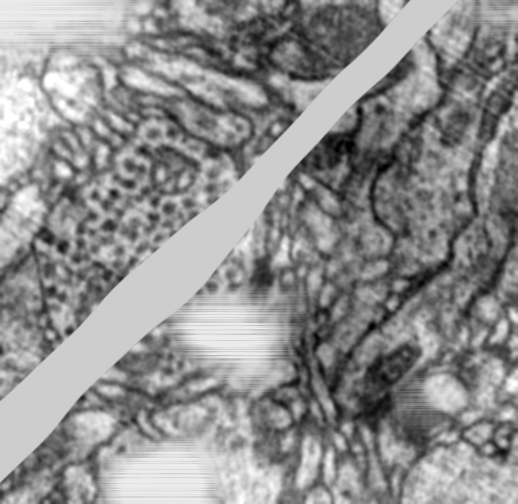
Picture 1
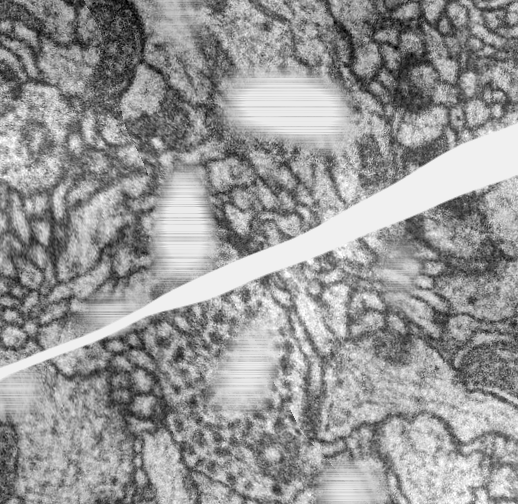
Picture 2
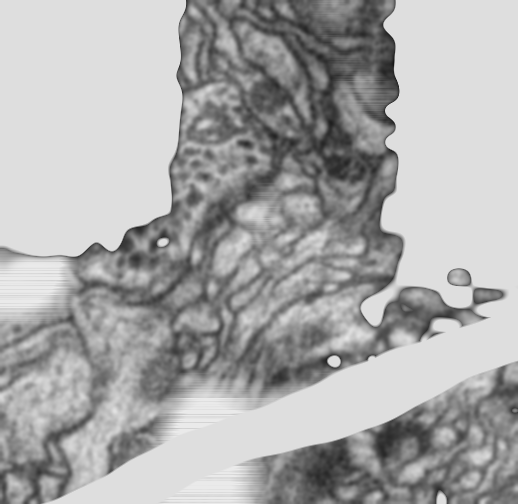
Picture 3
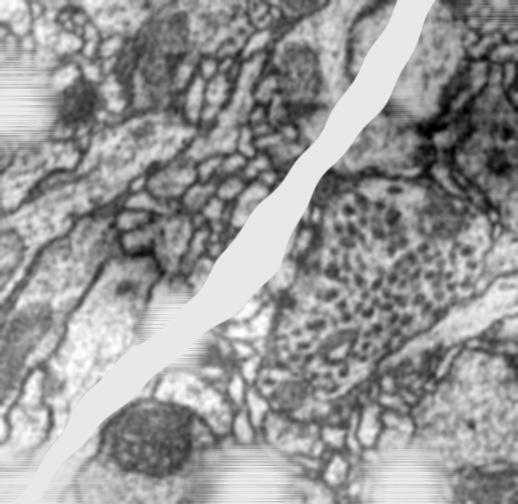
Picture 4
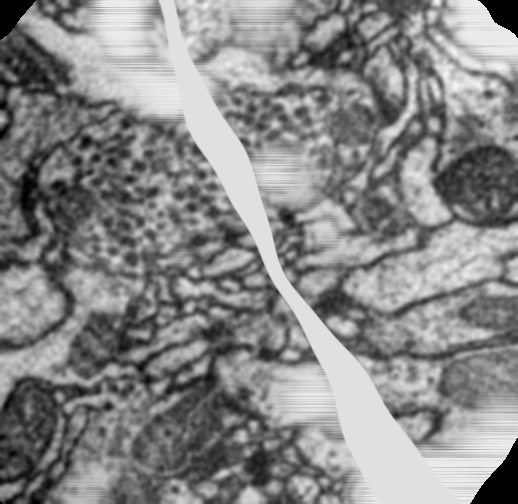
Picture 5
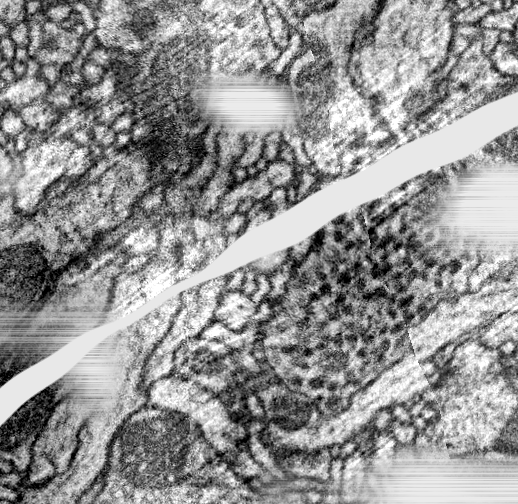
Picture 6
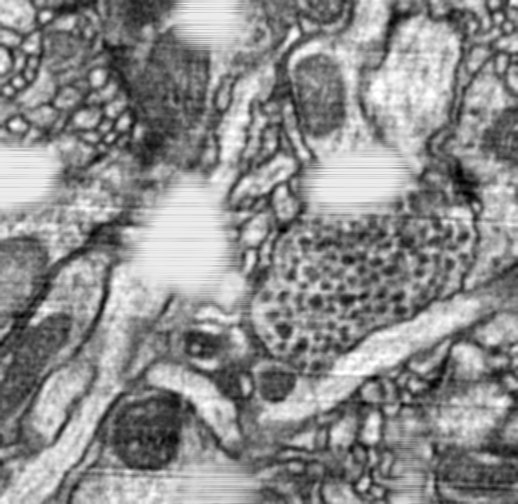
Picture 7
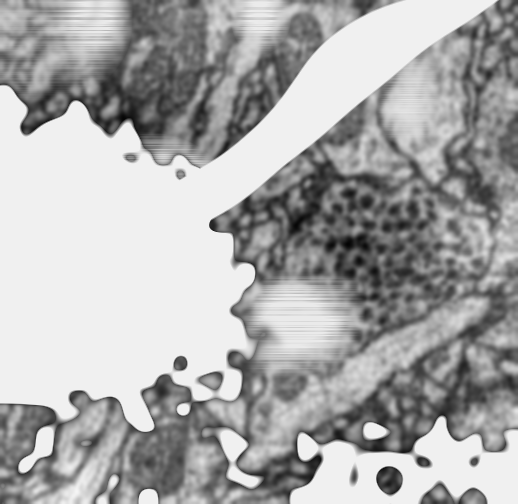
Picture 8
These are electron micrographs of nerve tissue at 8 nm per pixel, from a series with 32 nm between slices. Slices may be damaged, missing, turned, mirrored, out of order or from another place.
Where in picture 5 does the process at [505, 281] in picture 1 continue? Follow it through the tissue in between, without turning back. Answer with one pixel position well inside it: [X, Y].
[335, 457]

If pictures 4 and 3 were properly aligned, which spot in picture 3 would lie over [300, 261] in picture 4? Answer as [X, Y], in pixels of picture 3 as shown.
[224, 218]

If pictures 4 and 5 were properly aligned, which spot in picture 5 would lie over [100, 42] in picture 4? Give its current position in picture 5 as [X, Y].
[205, 497]

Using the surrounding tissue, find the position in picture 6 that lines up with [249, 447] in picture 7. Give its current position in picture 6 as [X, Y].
[261, 473]

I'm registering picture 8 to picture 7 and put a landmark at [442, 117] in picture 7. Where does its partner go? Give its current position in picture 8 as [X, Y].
[458, 124]

